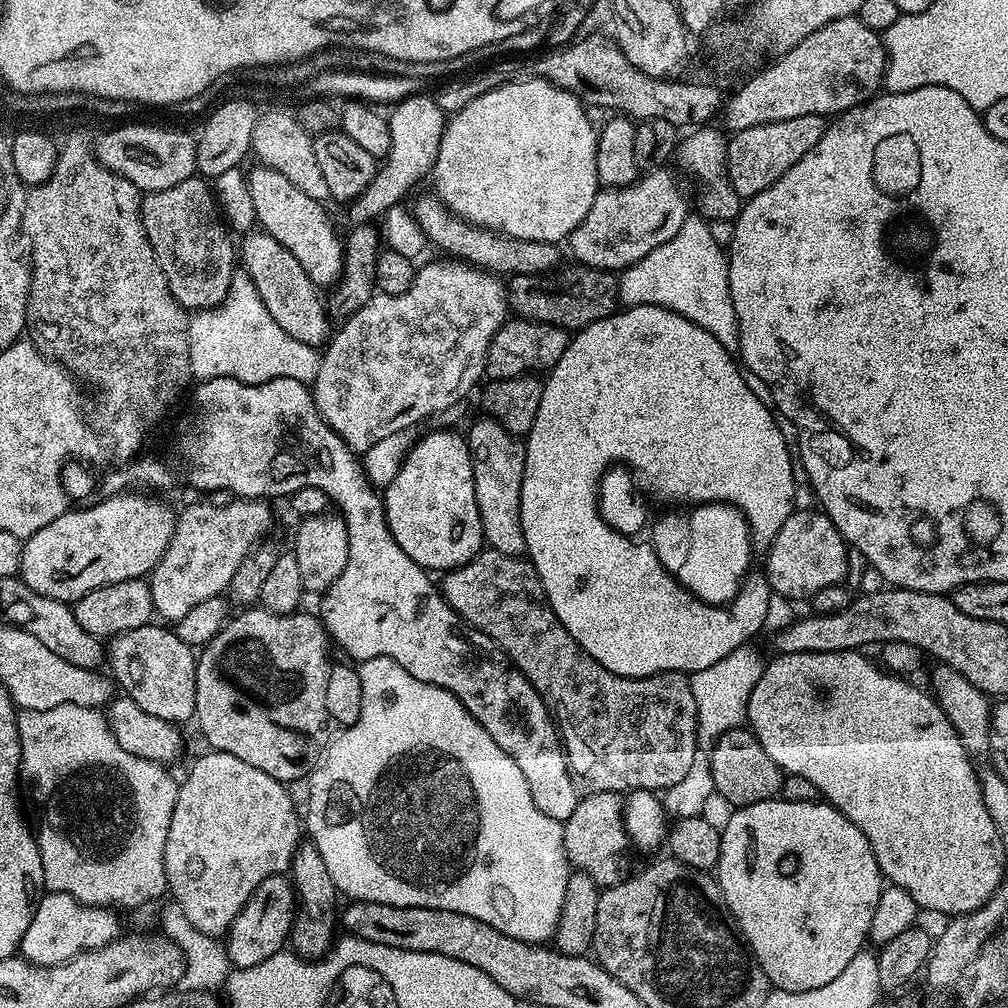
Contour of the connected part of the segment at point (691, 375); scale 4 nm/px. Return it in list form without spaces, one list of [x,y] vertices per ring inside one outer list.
[[[662,306],[625,307],[590,326],[579,329],[569,339],[562,358],[558,358],[556,365],[549,368],[546,373],[542,402],[538,402],[538,418],[534,418],[534,426],[526,437],[524,446],[526,470],[522,478],[522,526],[526,534],[527,555],[536,568],[546,598],[552,607],[552,613],[566,625],[569,634],[584,647],[586,654],[590,654],[598,663],[619,676],[652,676],[655,672],[691,674],[698,670],[706,670],[706,666],[714,666],[714,662],[726,658],[726,654],[745,647],[751,641],[748,639],[756,635],[760,628],[765,627],[766,614],[770,610],[770,602],[774,595],[772,587],[768,584],[767,575],[749,575],[736,591],[736,597],[726,604],[704,603],[692,595],[672,573],[664,569],[651,547],[639,548],[634,542],[635,539],[619,534],[603,520],[597,511],[597,484],[600,483],[603,473],[613,465],[623,465],[634,473],[636,484],[645,493],[653,492],[660,500],[692,500],[688,502],[696,504],[731,504],[748,521],[751,539],[755,543],[757,540],[761,546],[767,546],[775,540],[778,530],[782,530],[786,518],[790,518],[797,507],[796,476],[792,473],[794,456],[793,453],[792,456],[788,453],[788,444],[784,441],[775,419],[777,420],[777,417],[773,409],[746,386],[737,357],[728,353],[722,343],[701,326],[688,321],[682,314],[674,313]]]

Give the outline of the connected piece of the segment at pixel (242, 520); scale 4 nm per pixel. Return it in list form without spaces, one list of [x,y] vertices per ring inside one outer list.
[[[232,498],[229,504],[192,504],[177,515],[170,546],[150,573],[152,610],[161,621],[180,620],[198,602],[206,602],[206,598],[227,589],[234,570],[242,566],[242,558],[267,537],[264,535],[272,524],[271,506],[256,499],[260,498]]]

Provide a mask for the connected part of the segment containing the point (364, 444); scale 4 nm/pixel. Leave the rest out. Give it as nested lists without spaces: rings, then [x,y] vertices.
[[[455,258],[440,259],[444,260],[436,260],[433,264],[423,265],[421,263],[417,267],[416,277],[412,280],[410,290],[406,290],[402,294],[386,294],[385,292],[373,294],[353,316],[347,317],[341,323],[344,325],[341,326],[340,333],[337,336],[335,333],[323,349],[320,357],[320,369],[310,388],[312,401],[316,404],[316,410],[325,423],[329,424],[346,441],[348,447],[357,454],[363,454],[366,450],[370,450],[370,446],[374,446],[374,442],[382,442],[382,438],[386,438],[390,434],[398,434],[398,430],[415,429],[416,424],[422,423],[427,416],[435,417],[437,414],[445,412],[457,403],[456,399],[459,396],[464,396],[471,390],[472,384],[478,383],[477,385],[479,385],[484,376],[484,359],[486,350],[490,346],[490,338],[494,338],[496,329],[502,327],[506,319],[505,281],[499,275],[486,272],[482,268],[475,268],[473,264],[465,264]]]

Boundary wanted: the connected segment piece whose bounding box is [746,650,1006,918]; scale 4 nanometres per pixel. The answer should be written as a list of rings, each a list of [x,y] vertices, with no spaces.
[[[860,650],[803,652],[777,655],[772,658],[776,660],[769,659],[764,665],[762,678],[758,678],[748,699],[747,727],[762,746],[762,750],[766,750],[766,754],[770,754],[770,758],[780,767],[781,773],[802,775],[807,781],[812,782],[827,803],[837,808],[846,818],[850,818],[850,822],[854,822],[854,826],[858,826],[858,830],[866,834],[883,879],[889,885],[906,890],[906,894],[914,898],[917,909],[924,911],[925,908],[928,912],[941,912],[944,918],[964,916],[967,912],[981,908],[996,893],[1002,879],[1000,867],[1006,860],[1002,842],[998,838],[998,830],[994,826],[994,821],[990,819],[990,814],[986,814],[986,806],[982,802],[977,765],[972,765],[975,764],[973,757],[969,756],[968,751],[962,746],[954,726],[950,726],[946,714],[925,689],[924,693],[922,689],[915,688],[911,684],[913,682],[911,679],[889,674],[875,663],[872,665],[864,655],[865,653]]]

